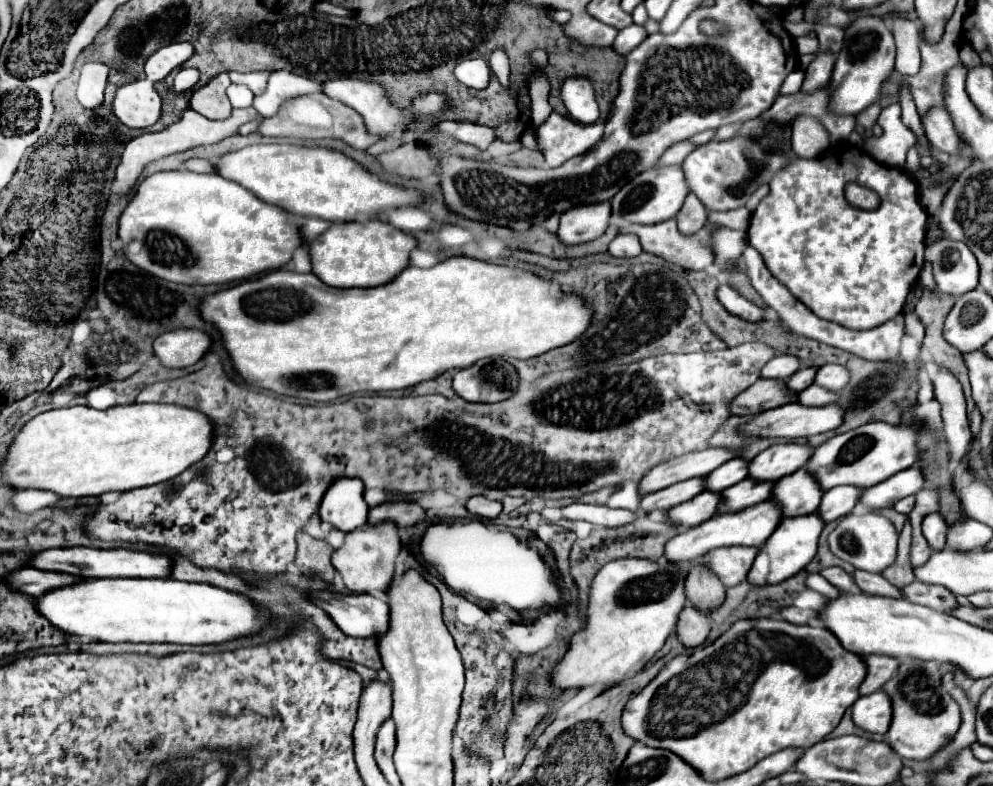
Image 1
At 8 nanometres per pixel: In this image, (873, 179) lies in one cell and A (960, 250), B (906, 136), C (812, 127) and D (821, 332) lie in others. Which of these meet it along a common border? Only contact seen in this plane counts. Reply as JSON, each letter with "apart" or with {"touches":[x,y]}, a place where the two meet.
{"A":{"touches":[923,253]},"B":{"touches":[877,160]},"C":{"touches":[815,157]},"D":{"touches":[807,306]}}

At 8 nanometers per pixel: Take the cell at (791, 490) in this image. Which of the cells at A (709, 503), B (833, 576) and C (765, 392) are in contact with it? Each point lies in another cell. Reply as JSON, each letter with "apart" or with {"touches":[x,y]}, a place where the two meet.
{"A":"apart","B":"apart","C":"apart"}

